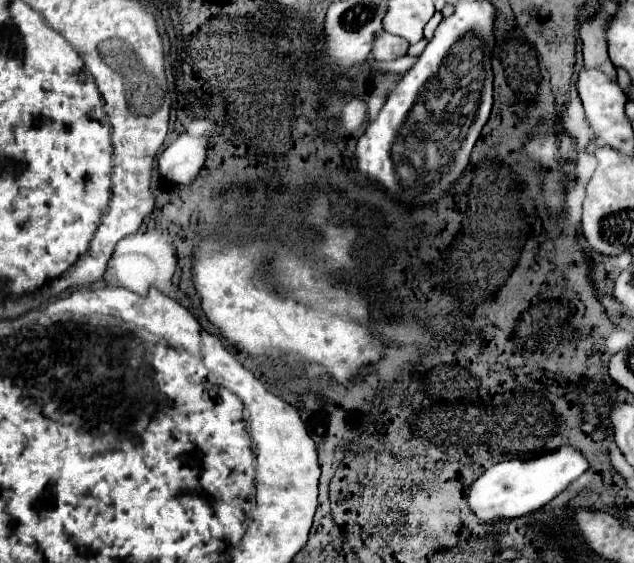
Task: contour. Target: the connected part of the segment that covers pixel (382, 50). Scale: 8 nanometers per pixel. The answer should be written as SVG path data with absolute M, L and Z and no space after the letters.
M381 32L375 38L375 46L371 50L371 56L375 60L395 60L405 56L409 50L409 42L401 40L399 36L393 36L389 32Z

